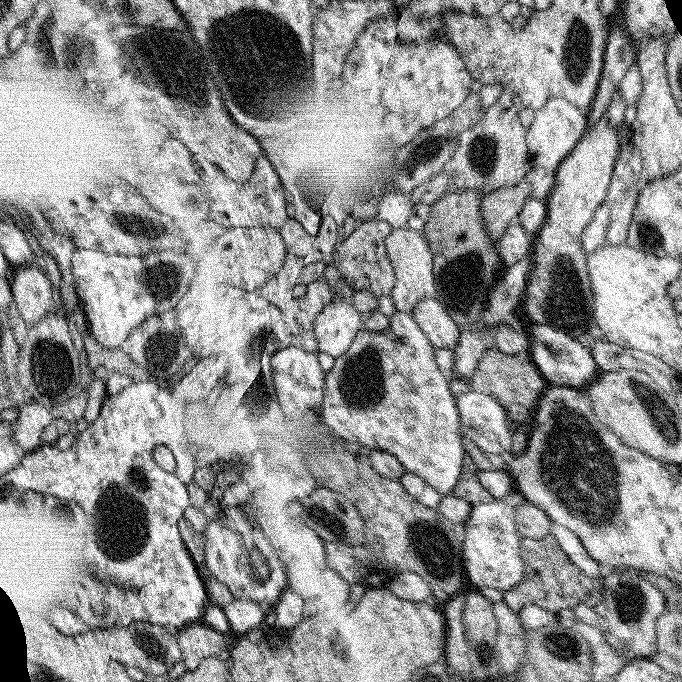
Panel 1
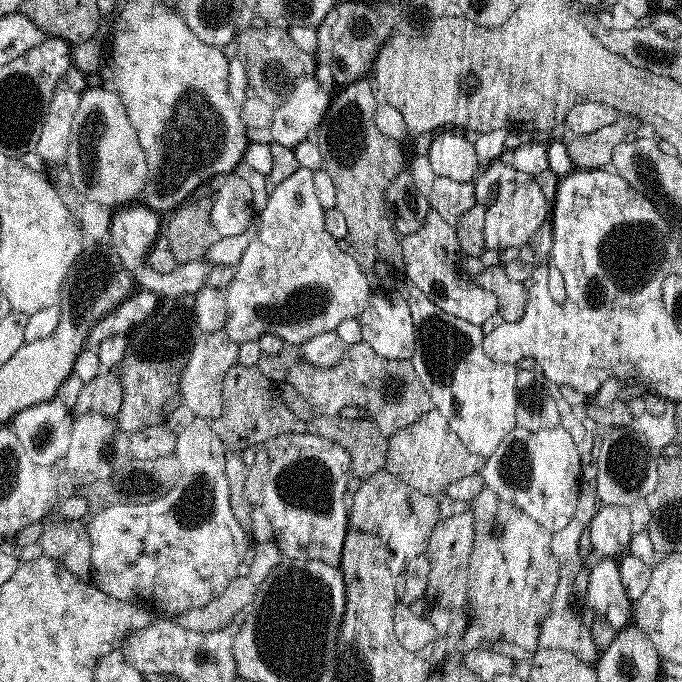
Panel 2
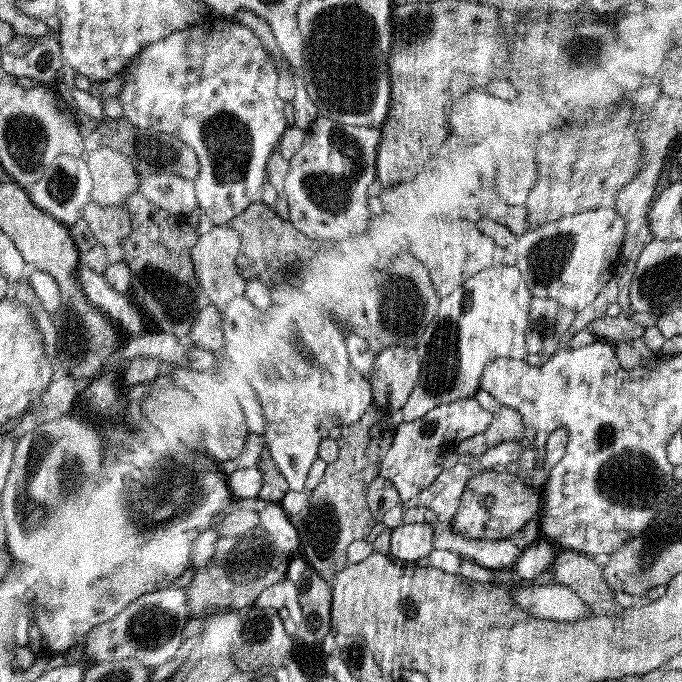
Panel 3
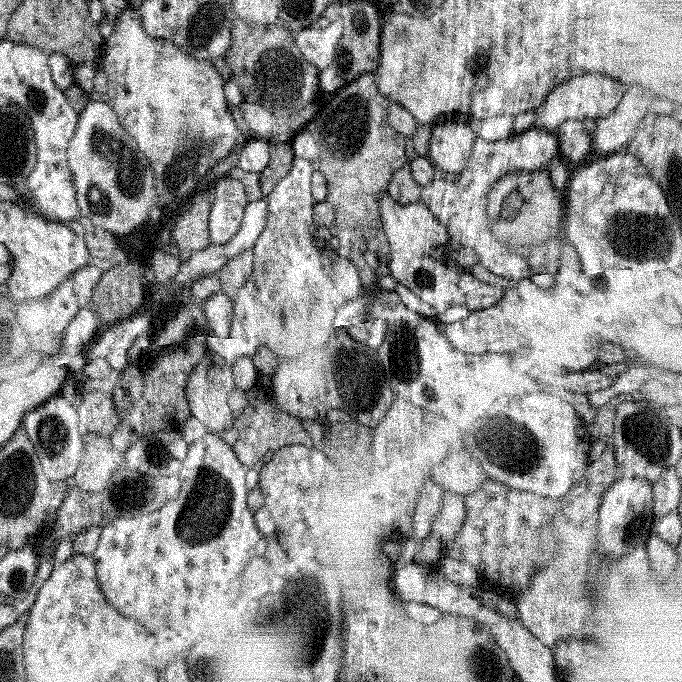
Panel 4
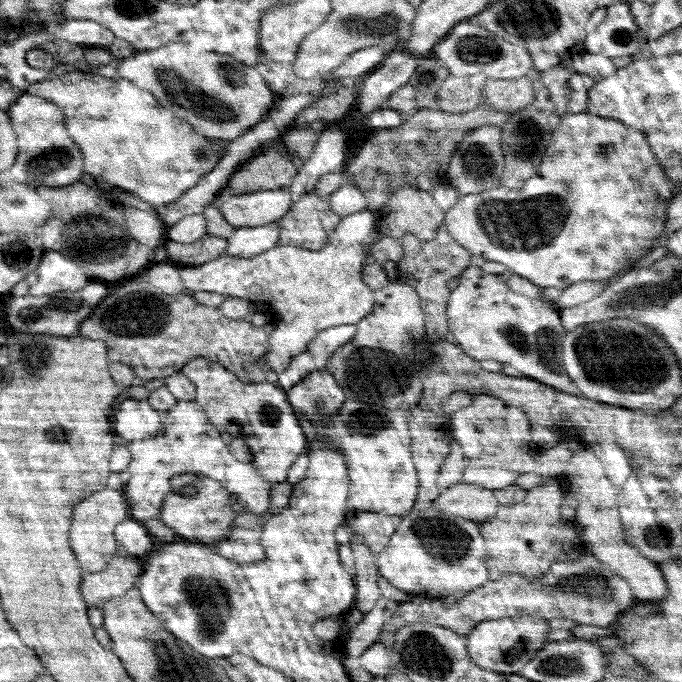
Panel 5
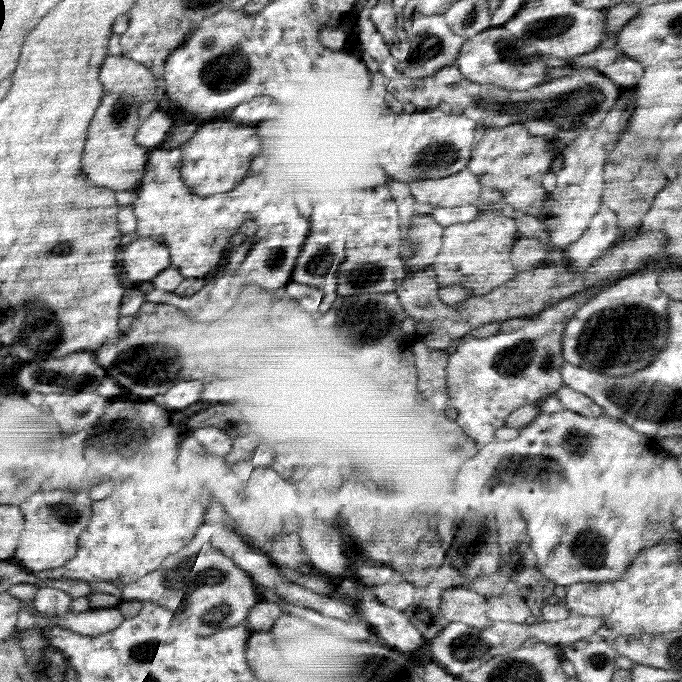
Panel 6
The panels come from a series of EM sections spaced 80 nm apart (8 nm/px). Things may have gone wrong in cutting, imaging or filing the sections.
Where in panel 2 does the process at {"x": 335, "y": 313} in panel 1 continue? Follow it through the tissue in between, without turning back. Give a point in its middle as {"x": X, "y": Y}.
{"x": 324, "y": 348}

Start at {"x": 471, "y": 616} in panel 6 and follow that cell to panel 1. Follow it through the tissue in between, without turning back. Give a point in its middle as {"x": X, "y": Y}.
{"x": 500, "y": 208}

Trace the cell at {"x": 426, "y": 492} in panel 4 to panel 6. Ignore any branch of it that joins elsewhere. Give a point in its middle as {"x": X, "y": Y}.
{"x": 465, "y": 214}

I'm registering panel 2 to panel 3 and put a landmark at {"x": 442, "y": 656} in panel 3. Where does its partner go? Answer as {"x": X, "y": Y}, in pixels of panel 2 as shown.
{"x": 513, "y": 45}

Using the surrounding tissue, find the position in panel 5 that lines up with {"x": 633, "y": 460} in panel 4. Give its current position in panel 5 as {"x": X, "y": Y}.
{"x": 447, "y": 644}

